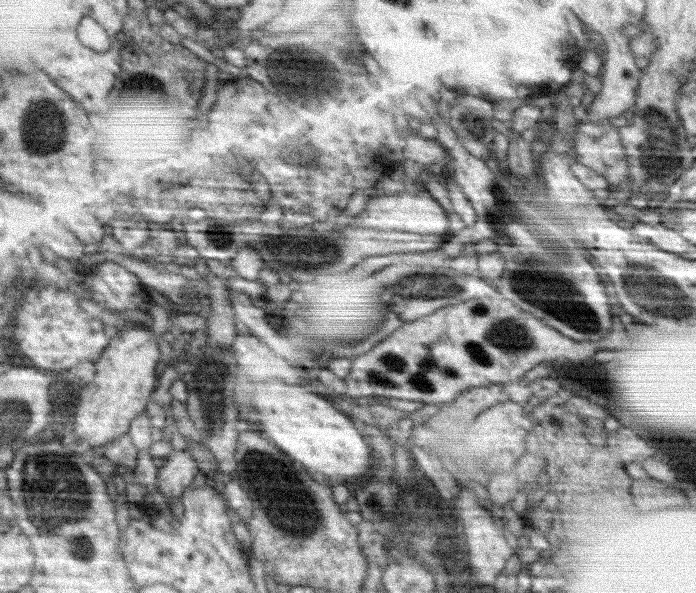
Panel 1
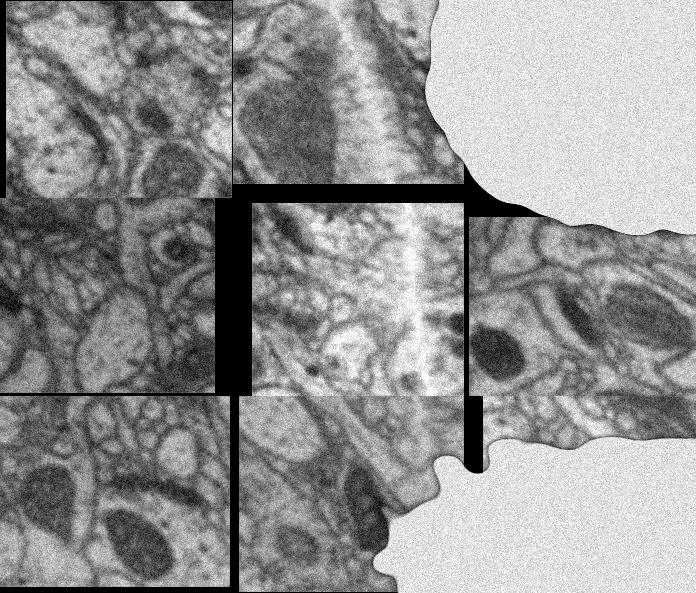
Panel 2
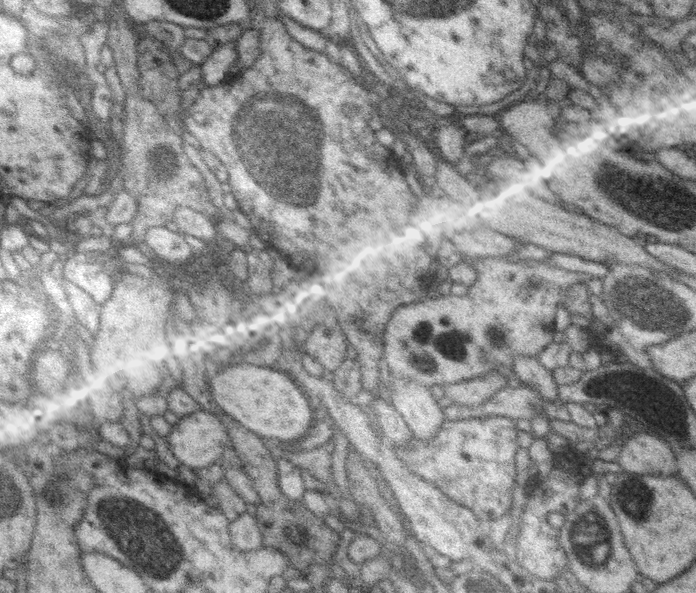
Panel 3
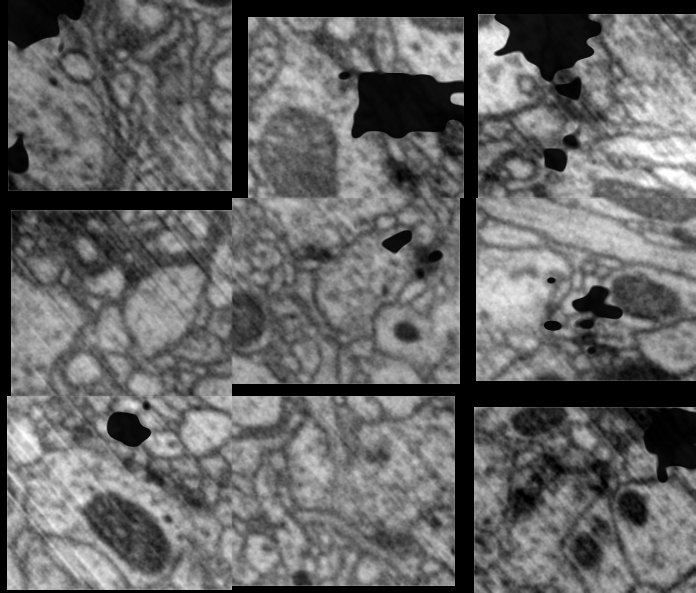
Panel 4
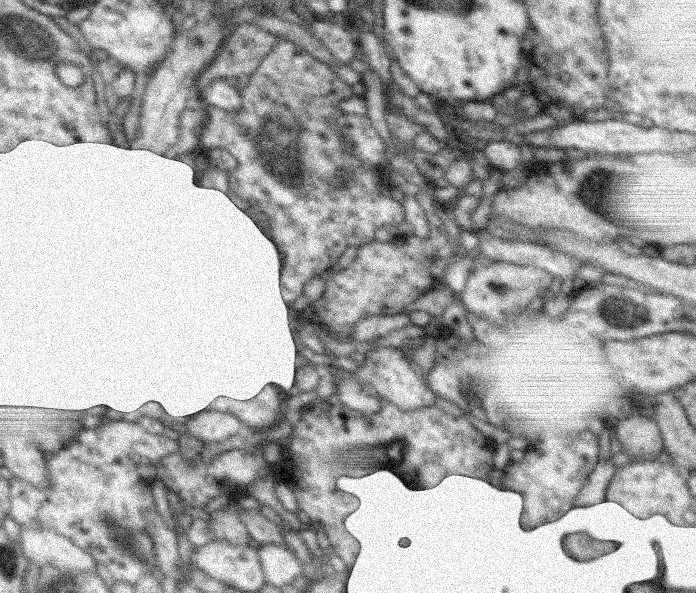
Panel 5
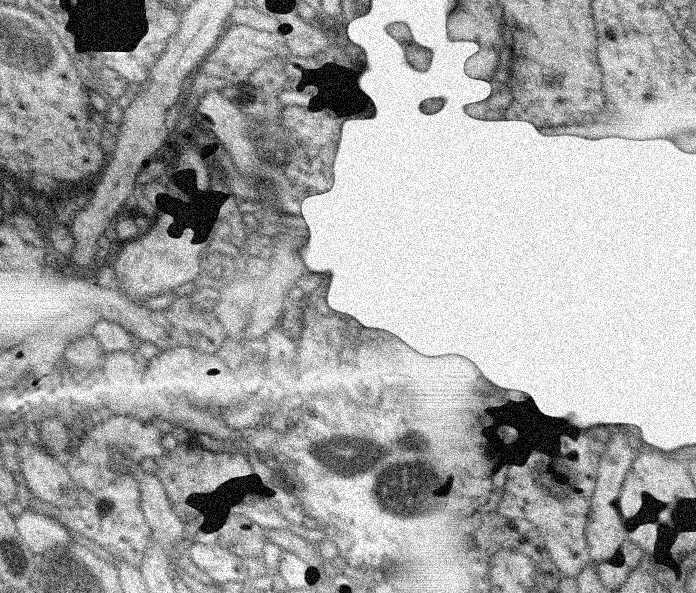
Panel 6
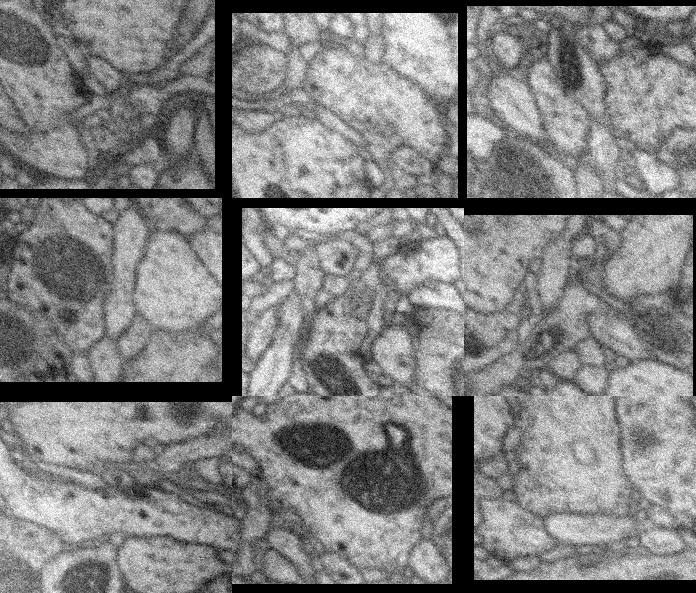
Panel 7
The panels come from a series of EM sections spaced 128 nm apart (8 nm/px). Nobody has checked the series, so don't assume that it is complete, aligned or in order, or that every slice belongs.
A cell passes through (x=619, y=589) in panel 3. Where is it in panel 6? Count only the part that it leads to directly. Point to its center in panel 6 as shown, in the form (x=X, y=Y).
(x=604, y=534)

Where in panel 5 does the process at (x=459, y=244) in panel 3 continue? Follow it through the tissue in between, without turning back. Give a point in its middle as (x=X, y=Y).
(x=511, y=252)

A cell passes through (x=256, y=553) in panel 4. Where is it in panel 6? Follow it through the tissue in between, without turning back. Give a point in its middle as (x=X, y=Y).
(x=295, y=574)

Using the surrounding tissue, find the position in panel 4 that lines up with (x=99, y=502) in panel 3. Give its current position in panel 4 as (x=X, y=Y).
(x=96, y=503)

